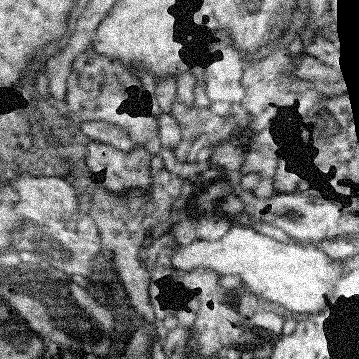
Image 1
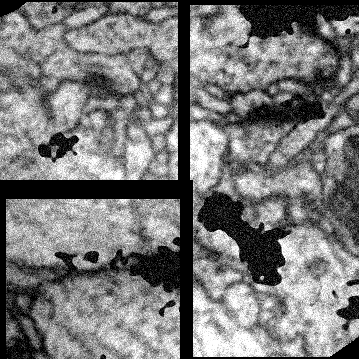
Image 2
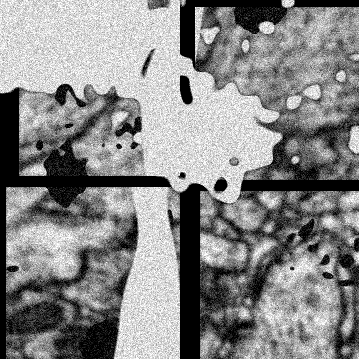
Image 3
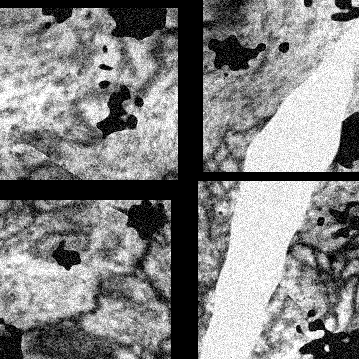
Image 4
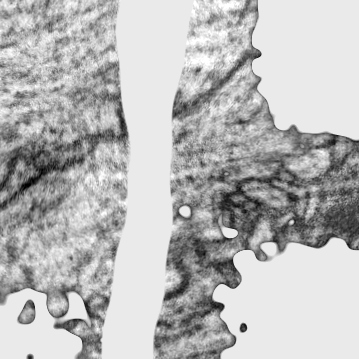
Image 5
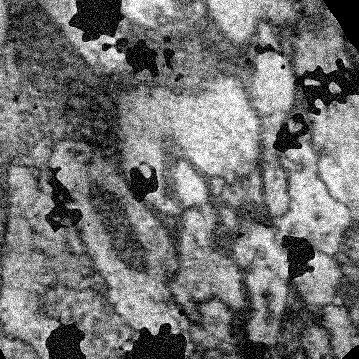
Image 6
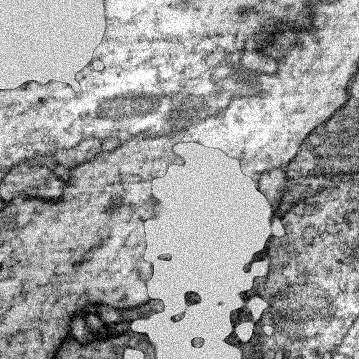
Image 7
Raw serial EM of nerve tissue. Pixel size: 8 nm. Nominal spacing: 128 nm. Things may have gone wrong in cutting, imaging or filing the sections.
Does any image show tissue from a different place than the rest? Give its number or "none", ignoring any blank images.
6

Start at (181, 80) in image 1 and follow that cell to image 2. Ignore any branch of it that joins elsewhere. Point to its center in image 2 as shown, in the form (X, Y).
(98, 119)

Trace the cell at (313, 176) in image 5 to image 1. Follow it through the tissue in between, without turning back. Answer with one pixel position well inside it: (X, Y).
(224, 67)

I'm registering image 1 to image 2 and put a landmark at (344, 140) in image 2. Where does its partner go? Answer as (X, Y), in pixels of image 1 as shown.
(120, 328)

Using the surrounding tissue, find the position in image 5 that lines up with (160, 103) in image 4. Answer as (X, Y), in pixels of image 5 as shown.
(209, 109)

